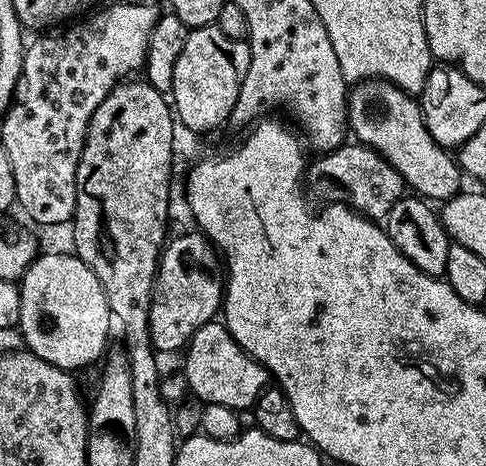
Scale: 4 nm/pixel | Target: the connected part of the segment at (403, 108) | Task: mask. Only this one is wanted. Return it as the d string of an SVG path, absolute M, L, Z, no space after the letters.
M370 79L358 81L348 90L349 123L360 144L374 149L399 175L414 194L433 203L450 201L462 192L463 170L450 150L444 149L427 131L421 114L421 106L410 94L403 92L390 81Z

